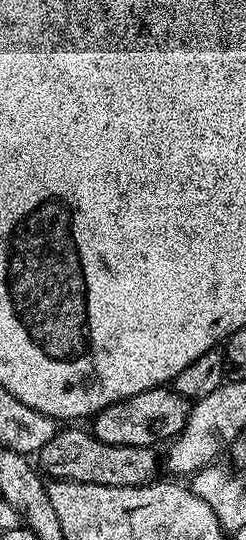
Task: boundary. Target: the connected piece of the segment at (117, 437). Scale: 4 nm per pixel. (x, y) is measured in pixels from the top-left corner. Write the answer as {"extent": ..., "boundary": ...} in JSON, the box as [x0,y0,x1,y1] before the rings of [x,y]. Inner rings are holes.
{"extent":[93,387,192,447],"boundary":[[[160,387],[141,391],[124,401],[105,407],[93,418],[93,435],[101,443],[110,445],[128,445],[129,447],[158,446],[158,441],[164,443],[182,433],[191,414],[192,402],[182,397],[173,387]]]}

